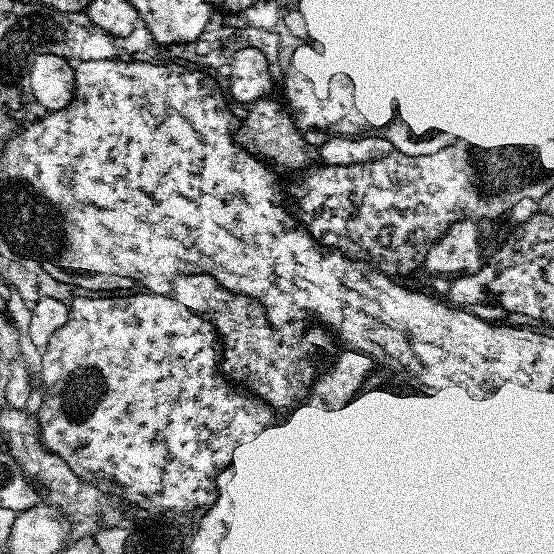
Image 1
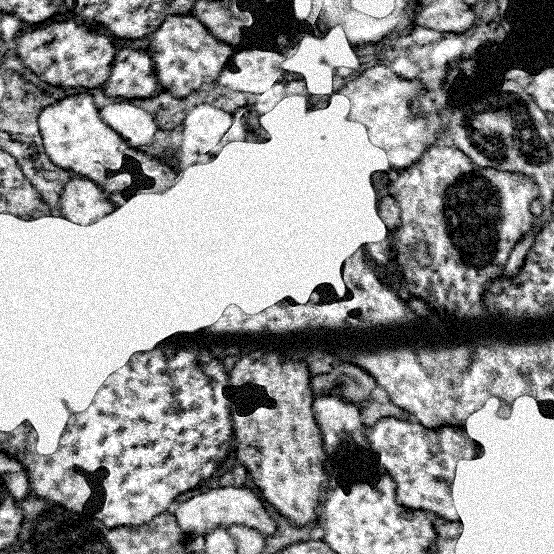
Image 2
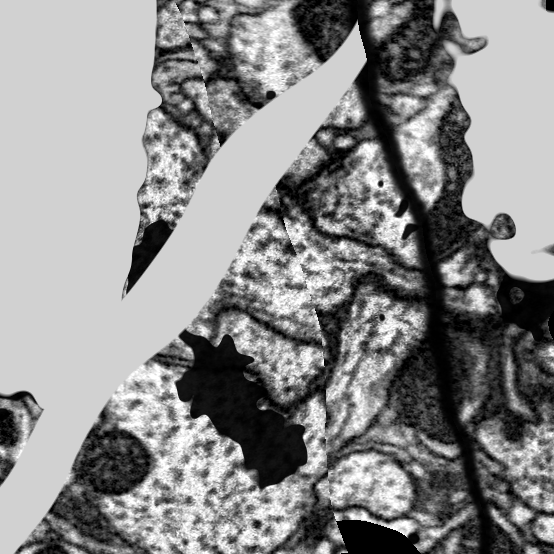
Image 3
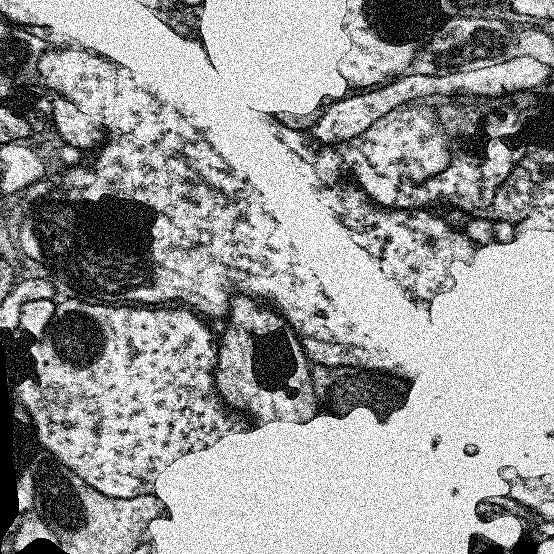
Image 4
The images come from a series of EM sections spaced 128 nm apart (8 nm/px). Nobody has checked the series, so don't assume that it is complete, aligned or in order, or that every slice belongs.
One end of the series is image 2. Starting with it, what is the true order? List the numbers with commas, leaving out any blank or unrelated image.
2, 4, 1, 3

